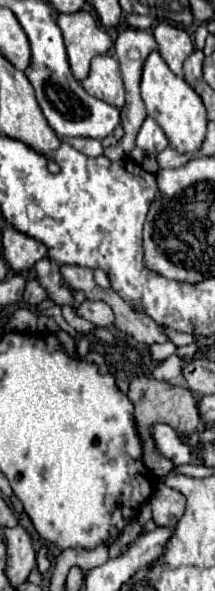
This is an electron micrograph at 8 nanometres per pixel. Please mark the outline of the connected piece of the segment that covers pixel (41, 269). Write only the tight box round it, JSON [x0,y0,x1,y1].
[35,257,73,307]

